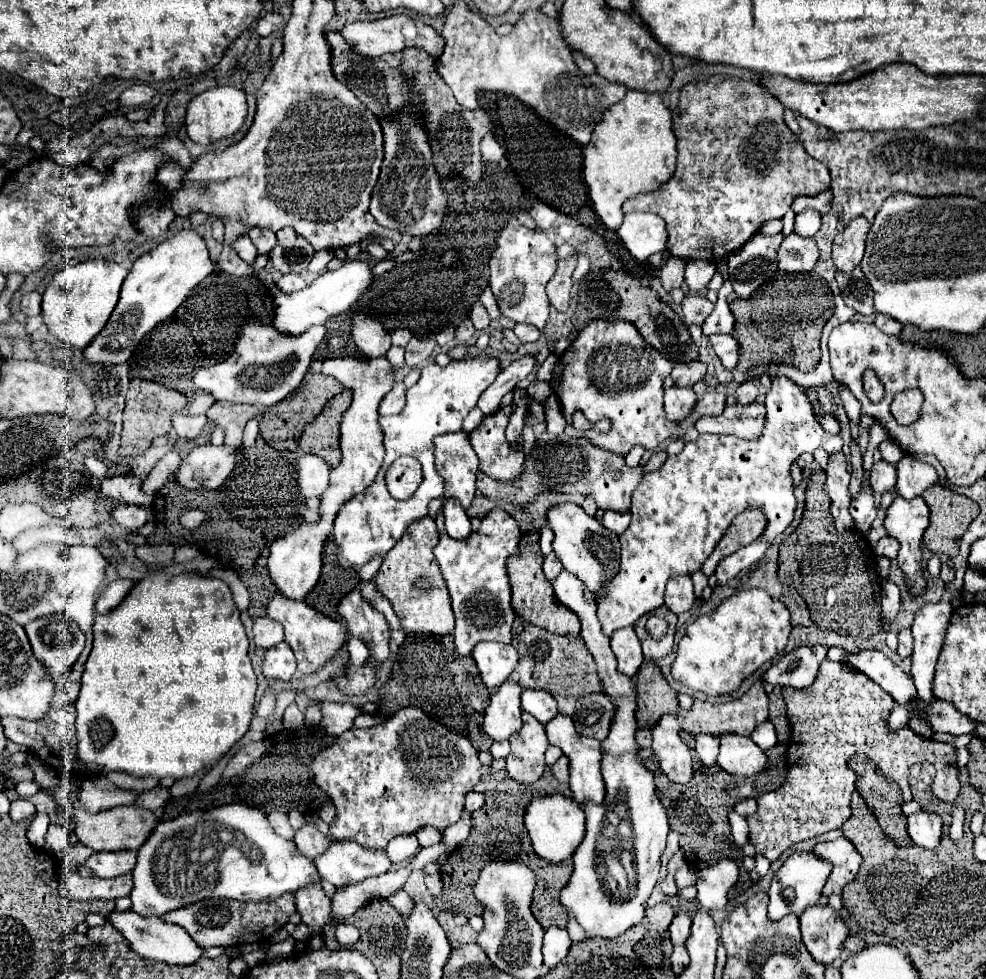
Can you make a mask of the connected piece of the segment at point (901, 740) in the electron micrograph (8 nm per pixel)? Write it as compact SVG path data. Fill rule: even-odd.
M824 660L816 680L808 688L784 688L782 694L792 724L792 740L788 744L788 776L778 790L756 798L758 814L748 818L750 842L756 846L756 852L766 856L770 862L778 860L790 846L828 832L828 828L820 828L820 812L824 812L824 816L840 816L840 812L850 812L850 796L854 788L852 770L846 762L852 754L884 752L884 756L898 760L898 768L892 768L888 776L902 788L904 802L910 802L912 792L908 786L908 772L920 758L928 758L930 752L930 764L936 768L936 776L944 774L944 778L934 780L936 796L944 802L956 800L960 782L954 748L952 752L948 748L946 760L944 742L918 736L910 728L902 728L898 734L892 734L886 728L892 696L862 672L856 672L840 662ZM852 692L868 692L868 696L856 696L856 700L852 700Z

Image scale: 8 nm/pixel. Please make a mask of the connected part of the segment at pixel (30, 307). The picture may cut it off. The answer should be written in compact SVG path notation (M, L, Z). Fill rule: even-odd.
M34 290L34 292L28 292L22 296L20 308L26 316L36 316L36 314L40 314L40 302L42 302L42 294L38 290Z

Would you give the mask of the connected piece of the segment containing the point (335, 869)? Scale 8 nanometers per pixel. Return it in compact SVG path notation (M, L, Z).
M346 840L346 842L332 842L330 848L324 854L314 858L314 866L320 872L322 880L328 880L336 888L342 888L342 886L348 886L348 884L362 882L362 880L366 880L370 876L384 874L390 868L390 860L388 860L384 850L368 850L368 848L362 848L356 842Z

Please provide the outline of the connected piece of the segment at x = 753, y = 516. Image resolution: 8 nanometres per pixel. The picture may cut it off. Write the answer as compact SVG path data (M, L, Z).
M750 508L750 510L742 512L742 514L738 514L738 516L734 518L732 526L726 530L724 538L720 540L720 544L716 546L716 550L712 552L712 556L704 562L702 574L706 574L706 576L714 574L716 564L718 564L724 556L728 556L728 554L736 552L738 548L754 542L754 540L764 532L764 526L766 526L766 518L764 518L764 514L762 514L760 510L756 510L756 508Z

